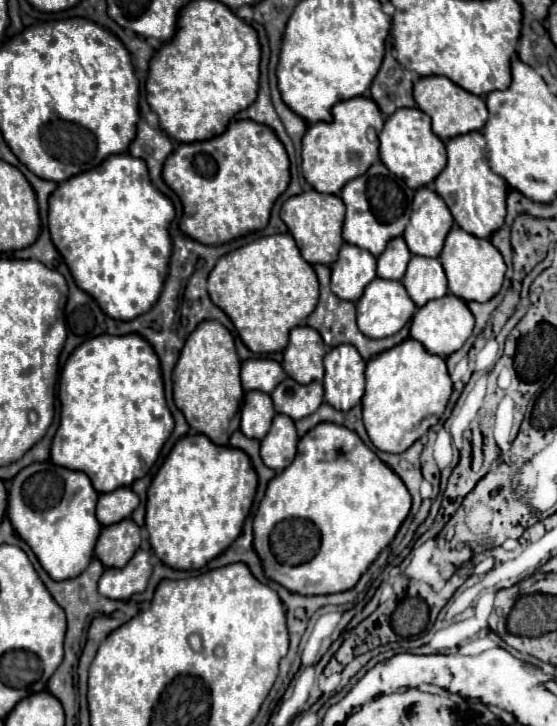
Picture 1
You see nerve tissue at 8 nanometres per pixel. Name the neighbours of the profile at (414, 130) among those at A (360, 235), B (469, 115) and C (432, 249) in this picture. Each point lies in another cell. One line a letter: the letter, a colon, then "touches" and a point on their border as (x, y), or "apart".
A: touches (396, 176)
B: touches (430, 122)
C: touches (424, 186)

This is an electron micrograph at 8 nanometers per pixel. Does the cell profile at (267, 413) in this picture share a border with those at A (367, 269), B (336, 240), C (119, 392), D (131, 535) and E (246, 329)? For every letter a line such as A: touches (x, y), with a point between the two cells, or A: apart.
A: apart
B: apart
C: apart
D: apart
E: apart

